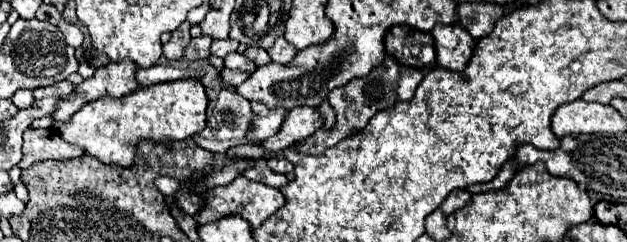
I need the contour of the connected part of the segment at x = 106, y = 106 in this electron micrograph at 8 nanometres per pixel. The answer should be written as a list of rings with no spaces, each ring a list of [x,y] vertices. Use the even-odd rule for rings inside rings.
[[[175,80],[151,86],[147,90],[135,90],[121,98],[101,98],[83,106],[67,126],[59,126],[59,134],[87,150],[103,164],[131,166],[135,160],[137,144],[153,140],[163,144],[167,140],[185,140],[199,134],[205,128],[207,94],[199,80]]]

